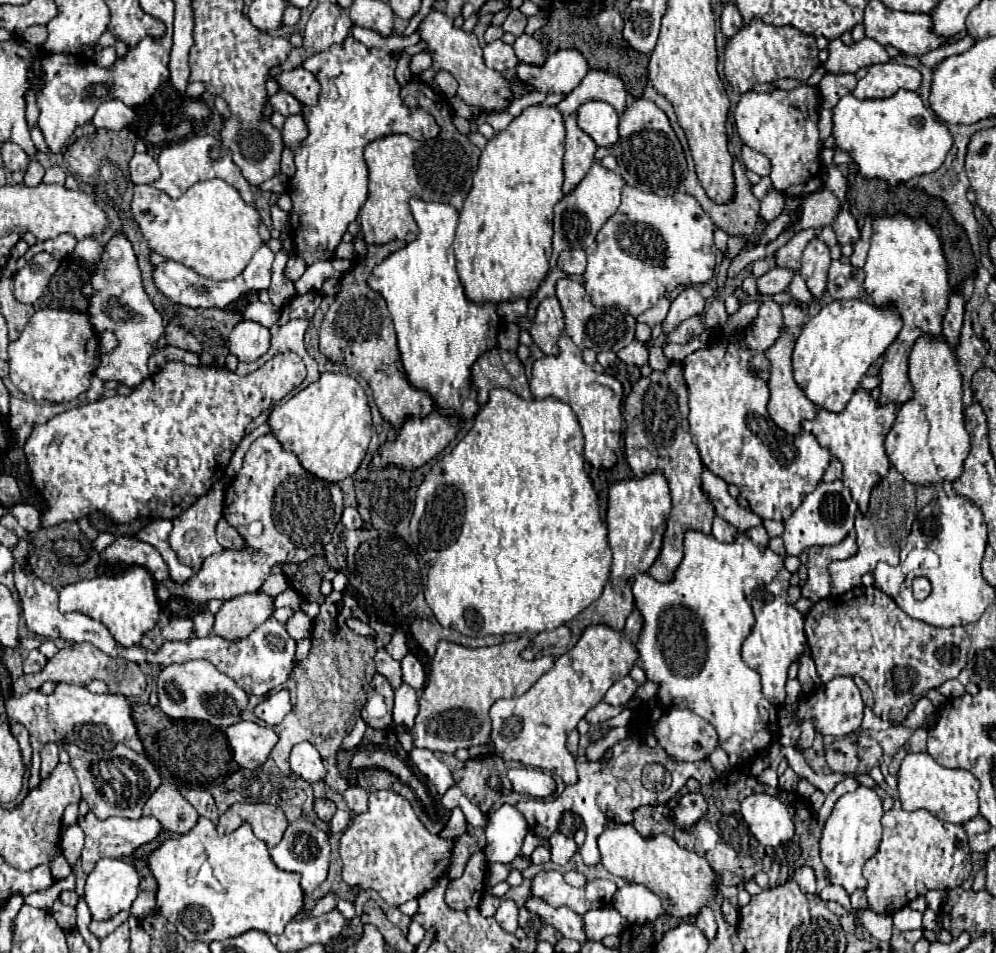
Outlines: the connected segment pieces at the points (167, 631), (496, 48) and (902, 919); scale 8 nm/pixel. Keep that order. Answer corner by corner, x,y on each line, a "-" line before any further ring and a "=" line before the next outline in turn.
172,618
162,626
162,636
166,640
188,640
194,632
194,622
190,618
=
494,40
484,46
484,62
488,68
502,72
502,70
514,68
518,64
518,58
516,58
512,46
508,46
502,40
=
902,908
898,912
892,914
894,918
894,926
900,930
900,932
906,932
906,930
916,930
916,928
922,928
922,914
912,910
912,908

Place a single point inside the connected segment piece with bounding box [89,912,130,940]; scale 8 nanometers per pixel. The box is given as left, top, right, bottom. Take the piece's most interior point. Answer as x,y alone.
100,929

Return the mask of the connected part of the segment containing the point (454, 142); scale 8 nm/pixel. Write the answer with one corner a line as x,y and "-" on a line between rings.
414,78
410,80
404,88
402,94
412,94
412,100
430,100
430,114
436,118
436,122
440,124
442,132
438,134
438,138
430,140
430,142
418,142
412,136
406,134
388,134
382,136
378,140
372,140
366,144
364,150
364,158
370,170
370,184
368,184
368,200
360,210
360,222
362,222
362,234
364,234
364,242
366,244
386,244
390,240
406,240
412,242
418,236
418,226
416,220
410,212
408,200
410,198
420,198
426,202
446,202
452,204
456,210
462,210
462,202
466,198
466,194
470,192
472,186
472,176
476,172
476,164
480,158
480,148
474,146
470,142
468,136
464,136
462,132
456,130
456,126
452,124
452,112
450,112
450,104
444,96
438,96
426,82

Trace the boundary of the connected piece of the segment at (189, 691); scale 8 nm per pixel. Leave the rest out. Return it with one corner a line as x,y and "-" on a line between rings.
190,660
184,664
172,664
162,668
158,676
158,698
158,706
166,716
174,720
204,720
218,728
240,722
240,714
248,706
248,694
230,676
218,672
218,668
214,668
214,664
206,660

